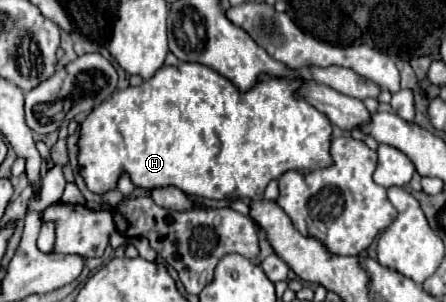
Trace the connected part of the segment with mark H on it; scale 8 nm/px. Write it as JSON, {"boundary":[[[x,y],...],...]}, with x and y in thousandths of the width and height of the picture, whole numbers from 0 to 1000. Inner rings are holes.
{"boundary":[[[401,205],[397,219],[365,219],[339,265],[321,272],[316,285],[298,291],[280,291],[258,305],[244,331],[235,331],[226,351],[217,351],[195,397],[182,411],[182,464],[177,464],[177,576],[186,583],[195,623],[213,642],[222,636],[240,636],[249,623],[258,623],[267,570],[280,563],[294,576],[294,596],[303,616],[316,616],[325,629],[343,629],[352,616],[397,616],[401,629],[419,636],[433,656],[446,662],[527,662],[527,656],[585,656],[599,609],[608,596],[621,596],[635,570],[643,563],[666,563],[666,570],[702,570],[715,556],[733,556],[742,550],[742,444],[747,444],[747,411],[742,397],[733,397],[733,384],[724,384],[724,371],[715,371],[711,358],[702,358],[697,344],[688,344],[688,331],[666,325],[661,305],[675,291],[679,265],[675,258],[612,258],[603,245],[585,245],[581,265],[572,272],[572,285],[554,305],[540,305],[518,265],[509,265],[496,245],[469,245],[464,219],[437,212],[437,205]]]}

